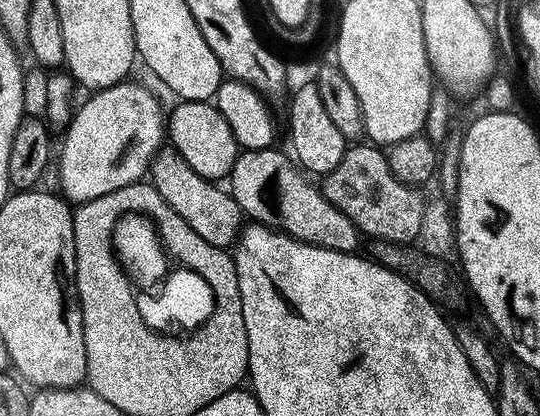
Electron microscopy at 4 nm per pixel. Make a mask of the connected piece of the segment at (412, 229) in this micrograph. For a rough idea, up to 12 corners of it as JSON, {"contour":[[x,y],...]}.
{"contour":[[352,143],[322,192],[361,234],[412,243],[426,197]]}

